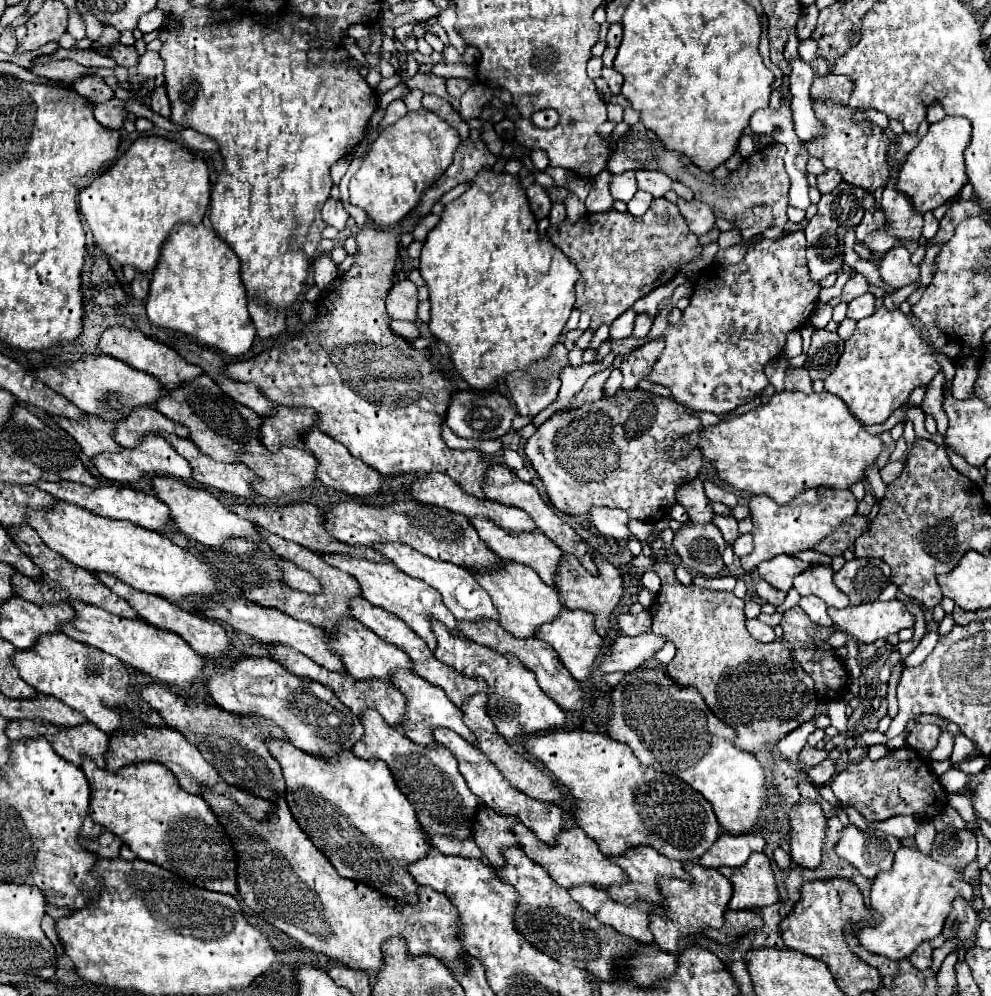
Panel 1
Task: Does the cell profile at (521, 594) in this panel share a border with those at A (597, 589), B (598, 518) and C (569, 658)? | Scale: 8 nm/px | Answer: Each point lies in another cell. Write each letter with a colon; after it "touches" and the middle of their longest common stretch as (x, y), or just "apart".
A: touches (560, 597)
B: apart
C: touches (549, 622)

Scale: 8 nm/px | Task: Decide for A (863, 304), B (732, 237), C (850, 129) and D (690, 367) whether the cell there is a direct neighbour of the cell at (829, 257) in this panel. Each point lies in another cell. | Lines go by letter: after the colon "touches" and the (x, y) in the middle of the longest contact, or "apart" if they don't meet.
A: apart
B: apart
C: touches (855, 185)
D: touches (806, 261)

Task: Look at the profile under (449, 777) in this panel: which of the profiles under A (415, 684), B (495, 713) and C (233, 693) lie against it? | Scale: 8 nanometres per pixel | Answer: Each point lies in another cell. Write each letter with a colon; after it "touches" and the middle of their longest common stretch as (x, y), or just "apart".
A: touches (415, 742)
B: apart
C: touches (362, 735)

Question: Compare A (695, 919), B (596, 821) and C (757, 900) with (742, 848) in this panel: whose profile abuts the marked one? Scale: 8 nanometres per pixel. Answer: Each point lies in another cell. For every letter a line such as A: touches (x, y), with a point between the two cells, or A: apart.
A: touches (706, 867)
B: touches (711, 846)
C: touches (743, 864)

